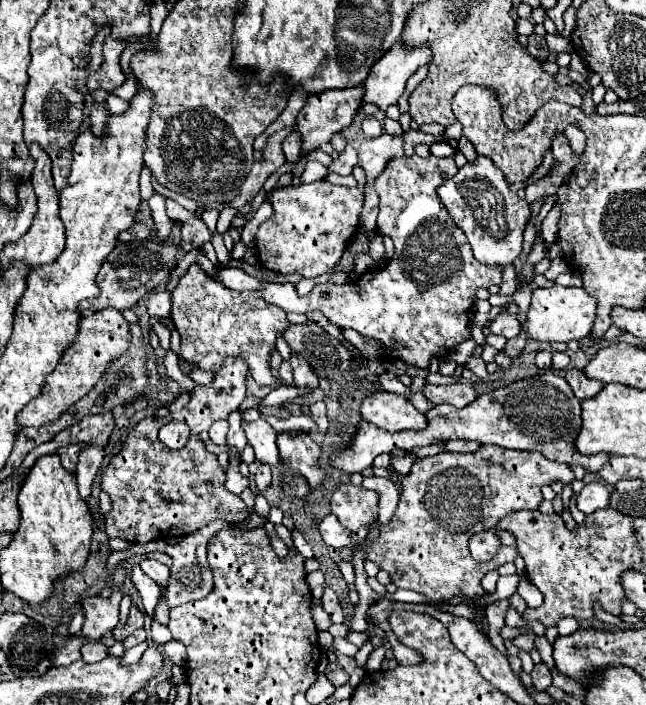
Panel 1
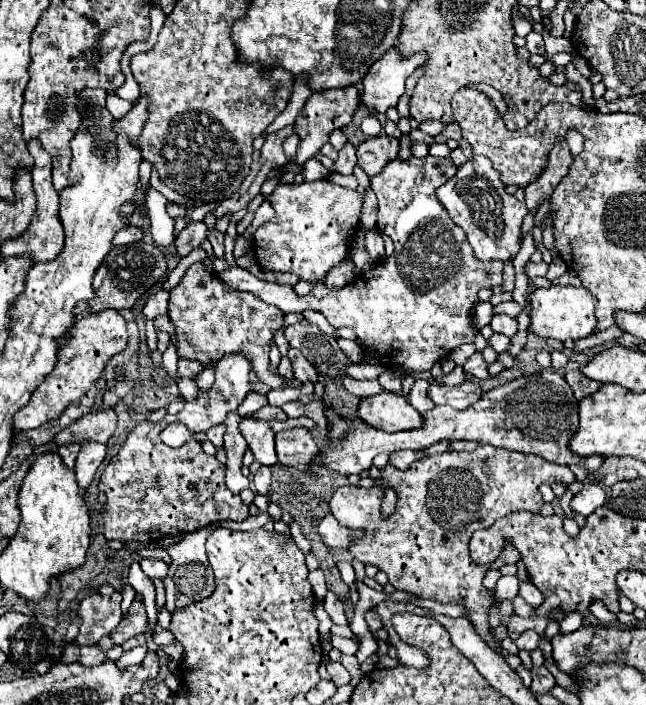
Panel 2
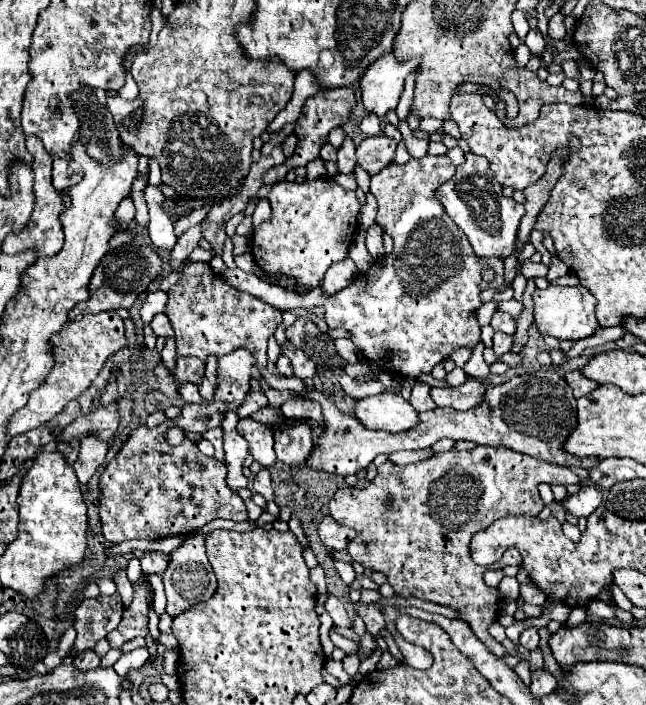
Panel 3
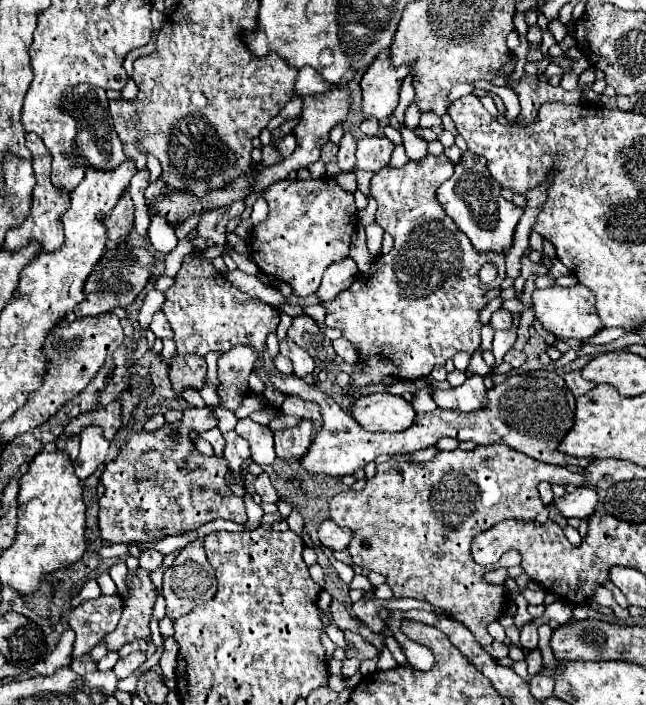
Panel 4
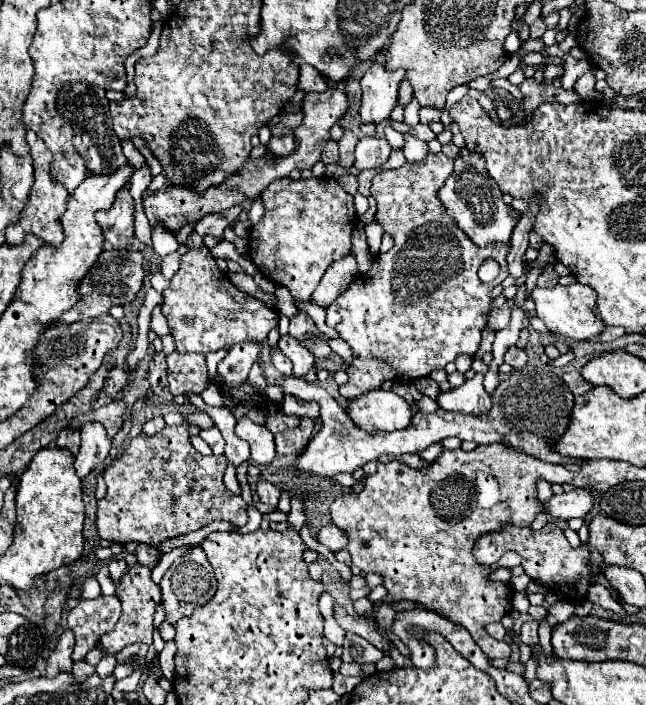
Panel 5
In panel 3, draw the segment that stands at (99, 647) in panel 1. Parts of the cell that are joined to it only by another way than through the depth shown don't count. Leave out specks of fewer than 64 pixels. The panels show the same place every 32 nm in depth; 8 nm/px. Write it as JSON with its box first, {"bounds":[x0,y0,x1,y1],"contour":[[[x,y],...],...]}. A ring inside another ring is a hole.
{"bounds":[74,650,102,670],"contour":[[[86,650],[86,652],[80,652],[80,656],[76,656],[74,664],[76,664],[80,670],[88,670],[88,668],[100,666],[100,660],[102,660],[102,656],[98,656],[94,650]]]}

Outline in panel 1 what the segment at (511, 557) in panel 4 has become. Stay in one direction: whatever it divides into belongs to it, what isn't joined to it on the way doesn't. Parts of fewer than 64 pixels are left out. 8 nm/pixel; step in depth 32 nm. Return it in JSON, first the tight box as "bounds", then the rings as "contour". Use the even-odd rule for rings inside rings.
{"bounds":[332,446,574,600],"contour":[[[486,446],[474,454],[442,452],[416,460],[408,476],[400,476],[402,484],[396,514],[388,526],[380,526],[380,538],[368,544],[366,558],[376,562],[392,576],[398,588],[426,594],[432,600],[452,596],[482,594],[480,580],[486,572],[496,570],[504,562],[512,562],[516,550],[498,548],[496,556],[486,564],[472,560],[468,540],[480,530],[490,530],[500,518],[516,510],[536,510],[542,502],[540,488],[554,480],[572,482],[574,474],[568,464],[544,460],[540,452],[516,452],[508,448]],[[340,484],[332,494],[332,514],[338,516],[340,524],[344,528],[360,528],[360,526],[372,526],[378,518],[378,494],[374,490],[366,490],[362,486],[354,484]]]}

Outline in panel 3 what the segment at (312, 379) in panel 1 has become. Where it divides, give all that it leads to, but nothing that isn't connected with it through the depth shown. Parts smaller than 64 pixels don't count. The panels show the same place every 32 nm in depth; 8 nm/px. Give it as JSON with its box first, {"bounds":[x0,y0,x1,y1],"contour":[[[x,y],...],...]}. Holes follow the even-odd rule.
{"bounds":[282,342,316,380],"contour":[[[286,342],[282,354],[290,358],[296,378],[306,380],[306,378],[314,378],[314,376],[316,376],[316,366],[314,366],[314,362],[312,362],[302,350],[298,350],[296,346],[292,346],[290,342]]]}

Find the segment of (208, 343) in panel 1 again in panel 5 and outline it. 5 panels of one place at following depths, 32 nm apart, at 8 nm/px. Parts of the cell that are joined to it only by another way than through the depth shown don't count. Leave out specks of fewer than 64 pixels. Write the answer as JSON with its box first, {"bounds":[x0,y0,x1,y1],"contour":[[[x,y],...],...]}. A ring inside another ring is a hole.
{"bounds":[162,248,586,476],"contour":[[[192,248],[182,256],[180,270],[170,280],[170,286],[162,292],[162,314],[168,318],[172,336],[176,340],[176,352],[200,352],[228,350],[238,342],[262,344],[272,328],[278,326],[278,312],[268,304],[240,292],[230,284],[208,254],[208,248]],[[530,368],[530,370],[516,370],[506,380],[498,384],[492,398],[492,408],[484,412],[484,416],[468,416],[460,412],[448,412],[438,408],[432,414],[414,414],[412,424],[404,430],[396,432],[374,432],[368,434],[362,428],[356,428],[352,424],[352,418],[336,404],[336,400],[320,386],[308,384],[302,378],[290,376],[276,380],[276,386],[284,390],[284,394],[294,394],[302,400],[316,400],[320,406],[320,418],[322,428],[320,432],[310,440],[306,452],[302,452],[296,458],[296,468],[318,474],[318,476],[336,476],[342,472],[352,474],[356,468],[362,468],[364,464],[376,460],[378,456],[402,456],[402,454],[414,454],[430,444],[440,442],[442,438],[456,436],[460,440],[474,440],[476,444],[494,444],[494,442],[506,442],[514,450],[520,450],[528,456],[534,456],[538,460],[550,462],[550,464],[584,464],[586,460],[572,460],[566,456],[560,456],[554,450],[554,442],[568,430],[570,414],[574,408],[574,396],[564,384],[564,380],[550,368]]]}

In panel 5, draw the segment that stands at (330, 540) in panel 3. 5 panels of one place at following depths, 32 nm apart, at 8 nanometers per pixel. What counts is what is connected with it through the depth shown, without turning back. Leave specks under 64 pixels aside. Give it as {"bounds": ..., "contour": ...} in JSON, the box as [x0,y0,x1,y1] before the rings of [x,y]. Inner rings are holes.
{"bounds":[316,522,348,552],"contour":[[[332,522],[322,526],[316,538],[318,538],[320,544],[324,544],[332,552],[338,552],[338,550],[346,548],[346,544],[348,544],[348,534],[344,530],[336,528],[336,524],[332,524]]]}

